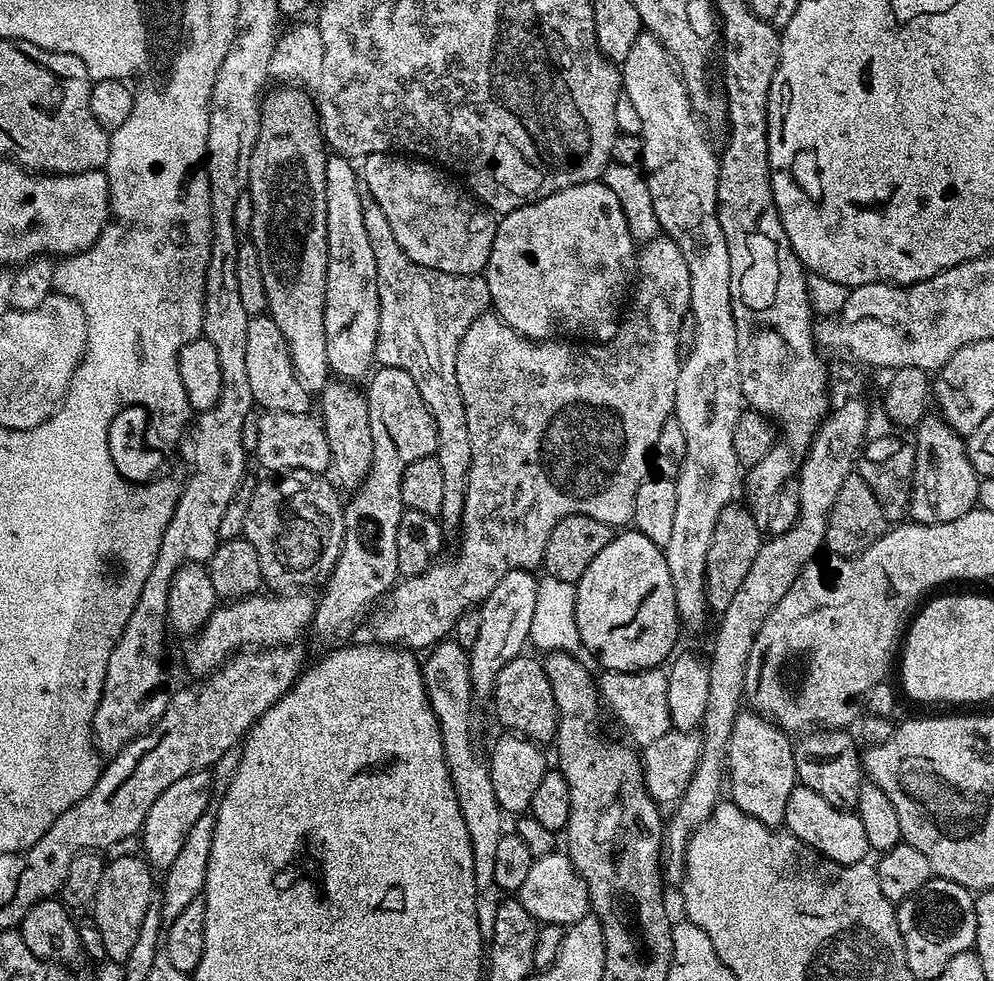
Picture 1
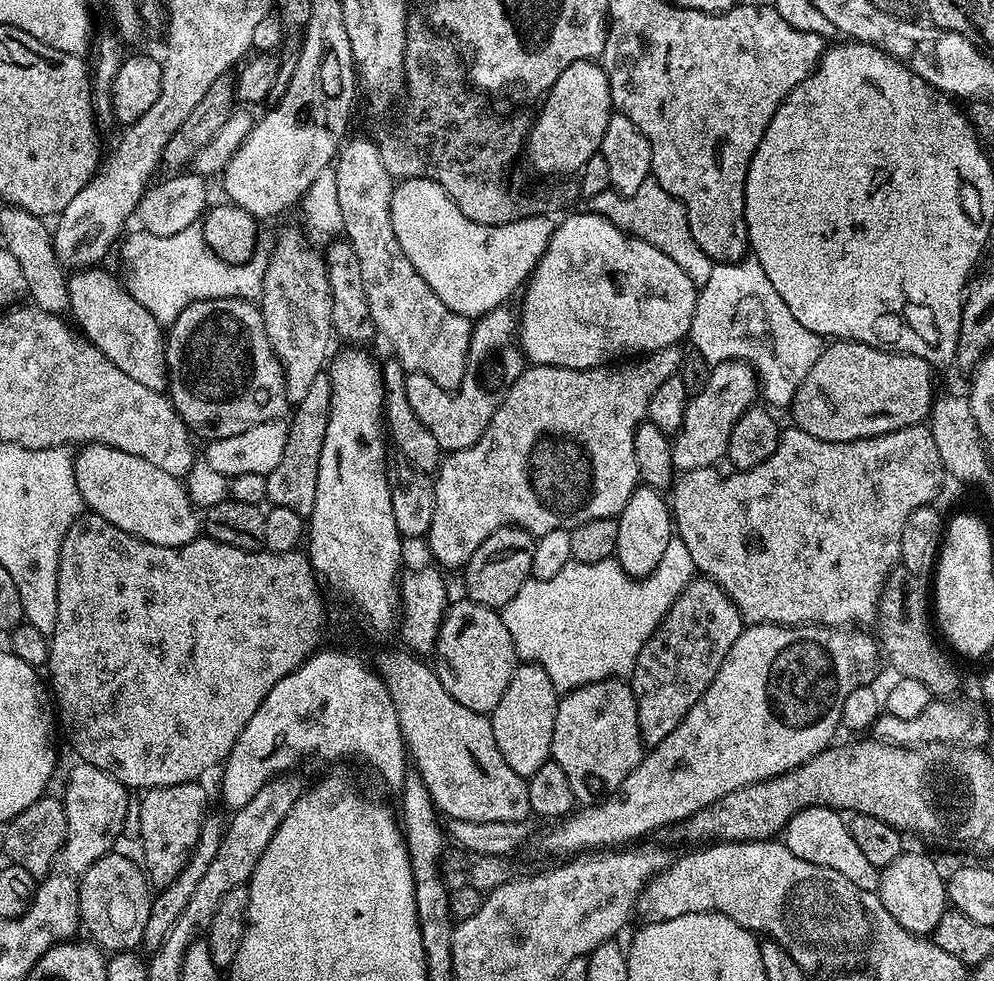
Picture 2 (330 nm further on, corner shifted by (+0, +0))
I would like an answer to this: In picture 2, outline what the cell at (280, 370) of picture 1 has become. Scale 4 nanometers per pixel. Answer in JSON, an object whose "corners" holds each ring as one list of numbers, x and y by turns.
{"corners":[[236,296,195,300,167,329,164,353,168,363,167,395,176,413,184,419,184,425,197,437,204,436,205,441,230,438,230,434,242,434,242,430,250,430,250,426,283,420,289,415,284,371,270,346,264,315,253,301,239,300]]}

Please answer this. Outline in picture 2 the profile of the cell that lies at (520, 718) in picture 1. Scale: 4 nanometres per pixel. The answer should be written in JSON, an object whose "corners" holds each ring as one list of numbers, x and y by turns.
{"corners":[[460,598,460,601,449,603,443,620,440,621,438,638,434,649,434,671,442,686,454,698,454,702,462,702,462,706,470,706,470,710,491,714,494,706,502,702,502,694,506,694,506,686,510,686,510,678,514,678,514,670,518,663,516,647,510,638,510,630,506,630,504,617,497,609,475,604,473,600]]}

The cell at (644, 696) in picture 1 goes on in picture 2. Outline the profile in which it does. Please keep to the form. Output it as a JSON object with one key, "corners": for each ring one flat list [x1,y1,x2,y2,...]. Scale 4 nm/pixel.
{"corners":[[620,678,599,680,560,696,560,705,554,718,554,738,550,759,558,762,558,766,562,766,570,782,570,790,574,790,578,798,584,796,584,780,588,784,600,784,601,793,614,791,628,777,630,770,638,766,645,751,646,745,641,740,638,730,638,706,634,702,631,683]]}

